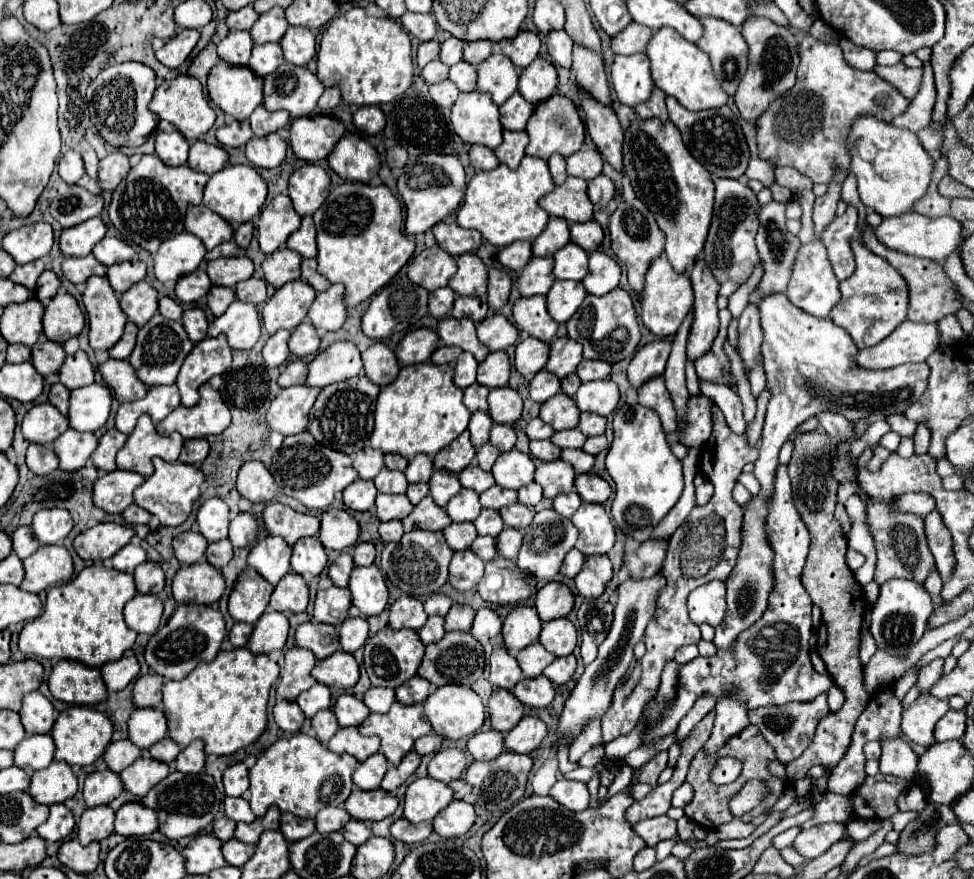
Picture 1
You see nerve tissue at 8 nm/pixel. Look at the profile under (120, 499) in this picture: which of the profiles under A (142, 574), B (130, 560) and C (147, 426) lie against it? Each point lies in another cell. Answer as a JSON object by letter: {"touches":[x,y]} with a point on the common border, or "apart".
{"A":"apart","B":"apart","C":{"touches":[133,471]}}

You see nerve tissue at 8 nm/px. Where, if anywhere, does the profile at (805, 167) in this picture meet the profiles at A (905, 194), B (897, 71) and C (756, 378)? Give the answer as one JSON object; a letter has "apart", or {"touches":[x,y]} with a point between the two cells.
{"A":{"touches":[850,131]},"B":{"touches":[892,85]},"C":"apart"}

